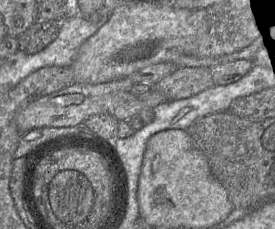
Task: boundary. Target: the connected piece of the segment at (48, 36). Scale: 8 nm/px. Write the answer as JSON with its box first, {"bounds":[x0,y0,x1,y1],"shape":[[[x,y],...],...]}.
{"bounds":[17,21,60,54],"shape":[[[35,21],[17,37],[18,50],[35,54],[46,48],[58,36],[60,21]]]}

